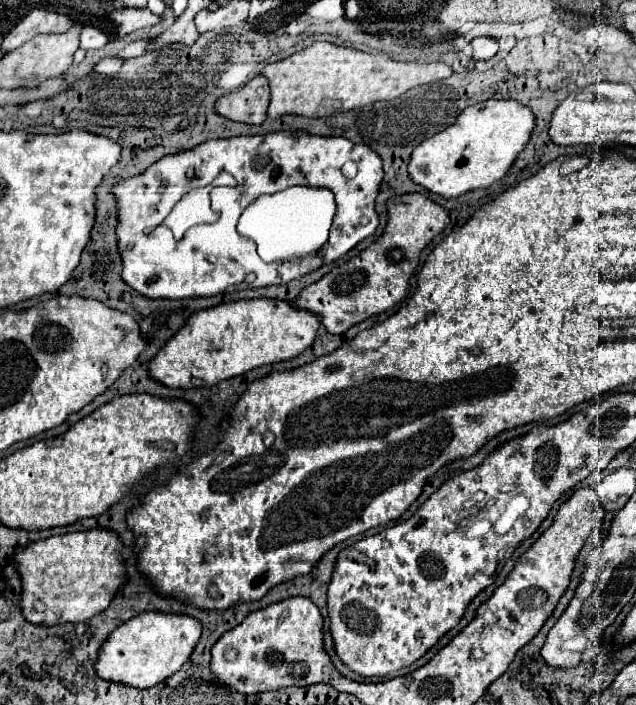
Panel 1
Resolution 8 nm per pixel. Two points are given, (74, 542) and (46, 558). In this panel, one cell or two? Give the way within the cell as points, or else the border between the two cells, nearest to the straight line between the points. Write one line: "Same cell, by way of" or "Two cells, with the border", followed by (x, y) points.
Same cell, by way of (72, 552)

